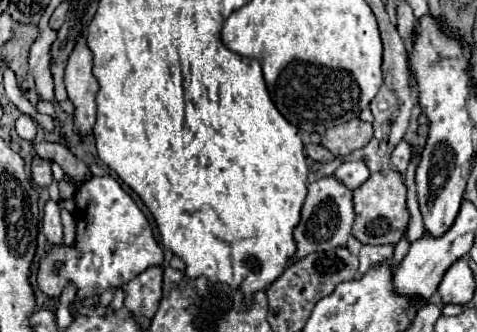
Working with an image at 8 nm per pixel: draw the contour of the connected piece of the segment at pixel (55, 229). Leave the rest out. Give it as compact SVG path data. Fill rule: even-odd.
M49 201L45 205L45 215L43 215L43 233L49 243L61 245L63 243L63 225L59 219L59 205L55 201Z

